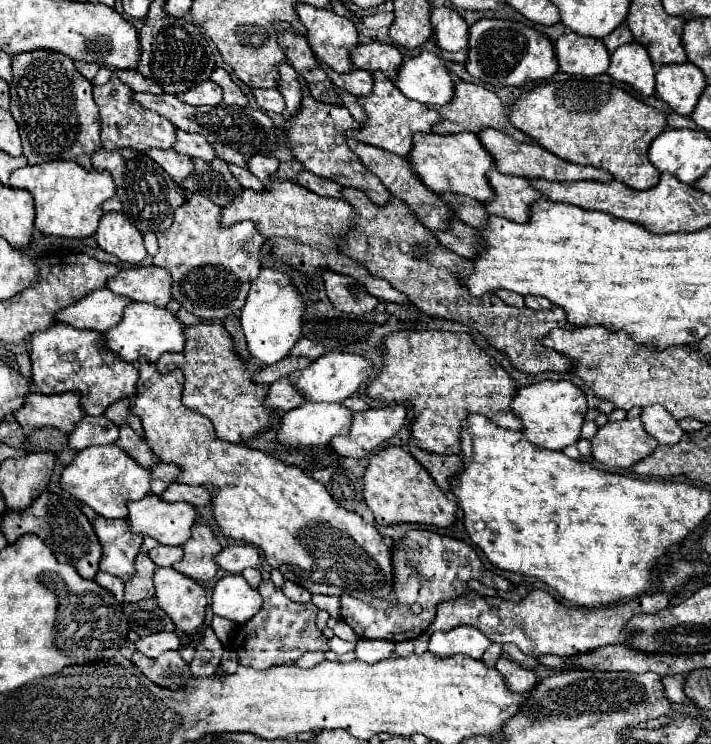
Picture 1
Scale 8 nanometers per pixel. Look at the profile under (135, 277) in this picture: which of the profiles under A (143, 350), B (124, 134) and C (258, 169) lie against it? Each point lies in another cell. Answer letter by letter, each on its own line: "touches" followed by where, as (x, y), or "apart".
A: touches (148, 302)
B: apart
C: apart

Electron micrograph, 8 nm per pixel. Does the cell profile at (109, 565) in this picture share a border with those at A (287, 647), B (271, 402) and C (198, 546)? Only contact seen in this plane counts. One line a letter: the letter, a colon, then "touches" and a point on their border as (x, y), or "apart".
A: apart
B: apart
C: apart

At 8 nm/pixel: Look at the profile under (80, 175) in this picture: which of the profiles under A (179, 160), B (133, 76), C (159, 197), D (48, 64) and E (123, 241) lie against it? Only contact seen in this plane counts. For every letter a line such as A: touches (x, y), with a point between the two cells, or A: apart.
A: apart
B: apart
C: touches (110, 175)
D: touches (62, 159)
E: touches (98, 224)

